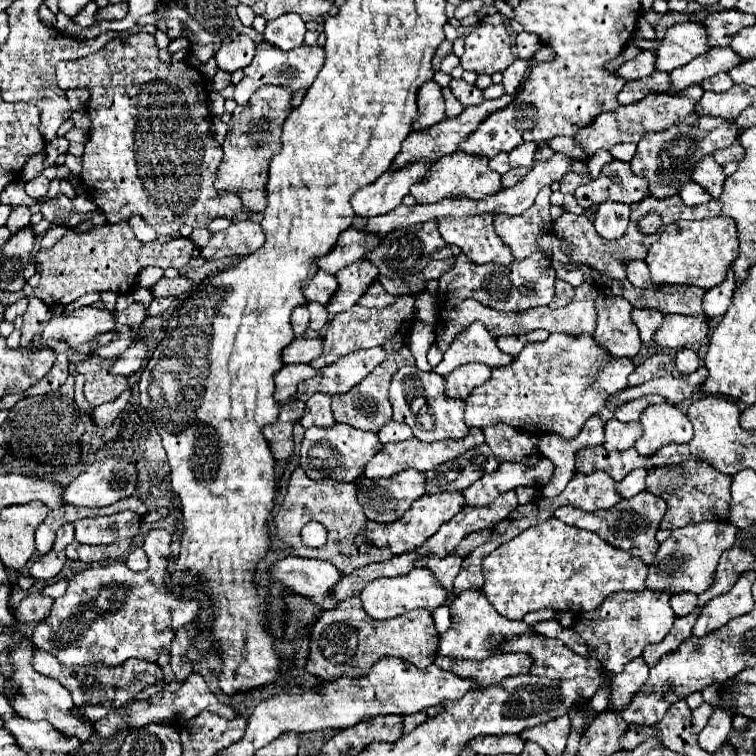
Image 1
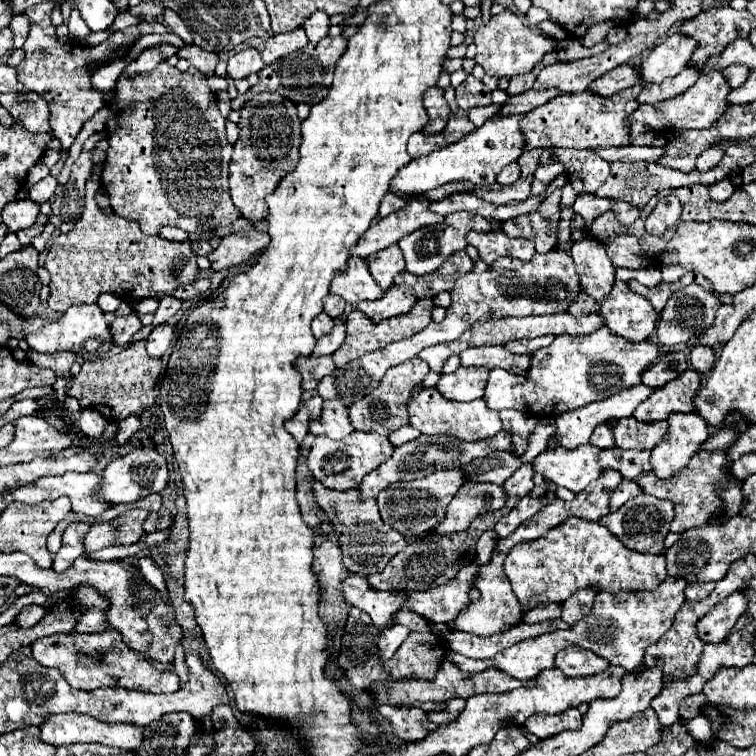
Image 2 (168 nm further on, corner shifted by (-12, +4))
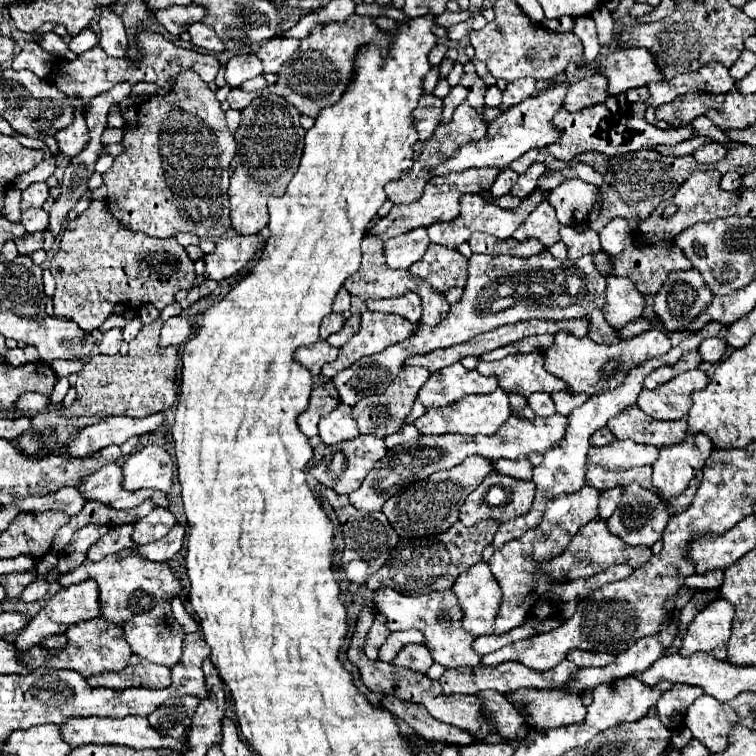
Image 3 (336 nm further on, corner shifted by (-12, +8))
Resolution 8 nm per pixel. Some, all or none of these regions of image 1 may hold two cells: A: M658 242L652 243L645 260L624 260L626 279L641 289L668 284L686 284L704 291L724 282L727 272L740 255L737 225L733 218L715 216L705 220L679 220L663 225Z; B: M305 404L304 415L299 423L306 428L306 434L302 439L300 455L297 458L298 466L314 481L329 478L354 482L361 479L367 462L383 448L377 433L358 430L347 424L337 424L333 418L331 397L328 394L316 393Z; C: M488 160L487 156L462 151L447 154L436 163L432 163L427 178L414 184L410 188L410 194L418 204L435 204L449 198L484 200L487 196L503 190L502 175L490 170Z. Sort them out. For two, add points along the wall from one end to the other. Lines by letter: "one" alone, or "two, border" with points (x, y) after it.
A: two, border (645, 260), (650, 272), (650, 280), (655, 287)
B: two, border (336, 424), (328, 427), (312, 426), (306, 429)
C: one

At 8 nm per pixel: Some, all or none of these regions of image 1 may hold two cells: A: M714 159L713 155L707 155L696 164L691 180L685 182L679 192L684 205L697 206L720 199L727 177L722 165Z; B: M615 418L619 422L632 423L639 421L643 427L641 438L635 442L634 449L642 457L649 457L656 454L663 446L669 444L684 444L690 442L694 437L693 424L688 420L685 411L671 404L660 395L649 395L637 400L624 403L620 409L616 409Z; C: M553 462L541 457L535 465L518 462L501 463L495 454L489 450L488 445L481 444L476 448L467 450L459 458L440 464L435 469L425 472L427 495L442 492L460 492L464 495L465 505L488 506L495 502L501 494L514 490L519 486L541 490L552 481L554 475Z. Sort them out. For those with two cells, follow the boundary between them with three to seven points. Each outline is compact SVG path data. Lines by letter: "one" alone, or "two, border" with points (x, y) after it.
A: two, border (691, 179), (696, 181), (713, 198)
B: two, border (667, 402), (649, 405), (641, 413), (639, 420)
C: two, border (501, 463), (495, 470), (486, 472), (460, 492)

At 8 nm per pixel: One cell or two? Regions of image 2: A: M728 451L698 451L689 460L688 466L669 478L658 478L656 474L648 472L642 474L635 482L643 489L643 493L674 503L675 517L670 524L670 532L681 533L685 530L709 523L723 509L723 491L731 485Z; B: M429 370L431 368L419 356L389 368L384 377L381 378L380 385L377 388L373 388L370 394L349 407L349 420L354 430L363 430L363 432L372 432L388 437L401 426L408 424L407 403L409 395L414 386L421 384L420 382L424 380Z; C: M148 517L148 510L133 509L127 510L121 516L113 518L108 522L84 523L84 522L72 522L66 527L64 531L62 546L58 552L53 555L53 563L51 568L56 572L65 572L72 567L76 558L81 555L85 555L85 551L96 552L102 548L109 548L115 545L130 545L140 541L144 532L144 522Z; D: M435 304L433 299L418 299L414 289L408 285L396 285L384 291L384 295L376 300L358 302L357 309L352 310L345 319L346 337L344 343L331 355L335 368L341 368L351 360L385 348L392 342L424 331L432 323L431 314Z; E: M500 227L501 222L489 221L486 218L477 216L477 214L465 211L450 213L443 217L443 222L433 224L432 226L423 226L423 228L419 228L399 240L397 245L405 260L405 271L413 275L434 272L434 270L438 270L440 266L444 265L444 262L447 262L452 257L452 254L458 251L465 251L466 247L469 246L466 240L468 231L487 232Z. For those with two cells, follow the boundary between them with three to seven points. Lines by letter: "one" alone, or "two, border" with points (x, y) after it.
A: one
B: one
C: two, border (91, 523), (89, 530), (83, 538), (85, 550)
D: two, border (419, 299), (405, 313), (399, 313), (377, 321), (359, 308), (357, 309)
E: one

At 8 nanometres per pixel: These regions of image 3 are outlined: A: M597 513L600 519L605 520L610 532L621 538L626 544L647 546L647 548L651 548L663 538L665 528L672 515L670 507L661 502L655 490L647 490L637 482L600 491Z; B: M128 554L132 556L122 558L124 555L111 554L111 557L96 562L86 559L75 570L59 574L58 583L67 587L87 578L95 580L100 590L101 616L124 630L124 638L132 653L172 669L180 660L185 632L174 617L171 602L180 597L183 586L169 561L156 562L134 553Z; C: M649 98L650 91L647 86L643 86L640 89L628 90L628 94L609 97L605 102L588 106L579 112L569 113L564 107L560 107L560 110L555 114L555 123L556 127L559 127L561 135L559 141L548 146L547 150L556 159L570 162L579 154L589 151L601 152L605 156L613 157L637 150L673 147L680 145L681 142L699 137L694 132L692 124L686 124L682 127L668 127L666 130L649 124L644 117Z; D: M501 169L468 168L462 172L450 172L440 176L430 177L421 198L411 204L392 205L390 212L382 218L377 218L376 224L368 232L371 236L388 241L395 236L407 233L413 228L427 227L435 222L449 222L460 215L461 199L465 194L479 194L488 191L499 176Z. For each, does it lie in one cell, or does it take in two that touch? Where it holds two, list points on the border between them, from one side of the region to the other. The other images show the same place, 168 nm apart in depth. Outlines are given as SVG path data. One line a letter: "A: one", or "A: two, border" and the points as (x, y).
A: two, border (623, 487), (618, 505), (605, 521)
B: one
C: one
D: one

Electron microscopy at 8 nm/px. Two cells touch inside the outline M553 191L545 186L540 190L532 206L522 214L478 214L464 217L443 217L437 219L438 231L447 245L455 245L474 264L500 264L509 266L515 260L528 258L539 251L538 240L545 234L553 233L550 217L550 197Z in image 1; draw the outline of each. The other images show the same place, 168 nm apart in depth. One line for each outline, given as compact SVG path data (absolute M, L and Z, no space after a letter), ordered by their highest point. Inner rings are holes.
M545 186L537 194L532 206L522 214L495 215L493 223L495 232L501 241L509 246L515 260L523 260L539 251L538 240L545 234L553 233L553 220L550 217L552 193L551 188Z
M490 214L443 217L437 219L438 231L447 245L457 246L474 264L509 266L515 259L509 246L496 234L494 217Z

